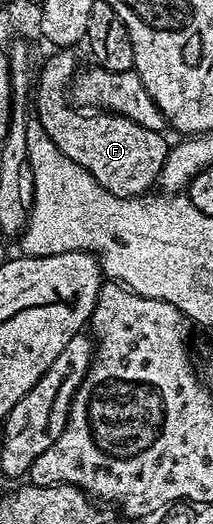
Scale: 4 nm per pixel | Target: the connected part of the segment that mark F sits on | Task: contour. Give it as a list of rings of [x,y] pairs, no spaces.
[[[60,48],[52,53],[56,54],[50,55],[45,60],[41,70],[39,67],[38,77],[34,82],[34,117],[40,121],[40,126],[46,132],[46,136],[50,136],[50,140],[55,146],[63,154],[70,156],[70,160],[74,160],[74,164],[82,164],[82,168],[86,168],[86,172],[90,172],[90,176],[94,176],[94,180],[98,180],[98,184],[102,184],[102,188],[106,188],[106,192],[119,198],[147,195],[159,183],[160,173],[166,164],[170,142],[163,138],[165,135],[161,131],[142,128],[142,124],[121,114],[107,112],[79,114],[75,110],[77,107],[70,101],[69,93],[68,96],[66,94],[66,86],[71,85],[73,76],[77,73],[73,51],[68,48]]]

